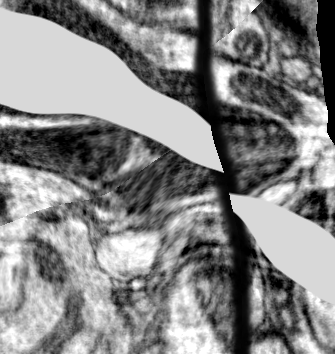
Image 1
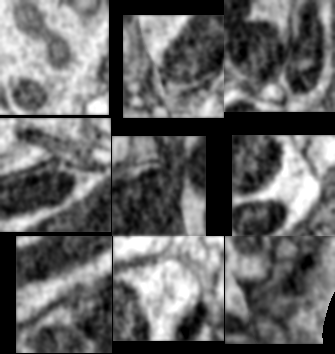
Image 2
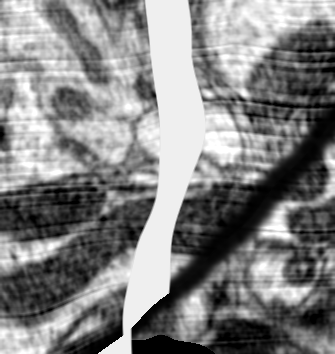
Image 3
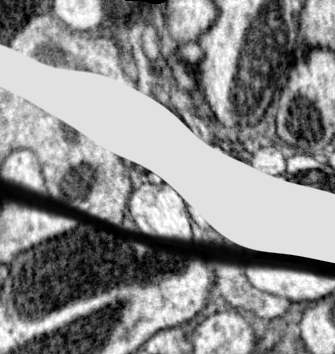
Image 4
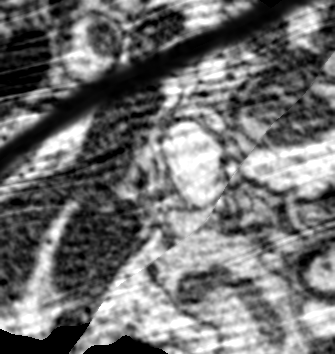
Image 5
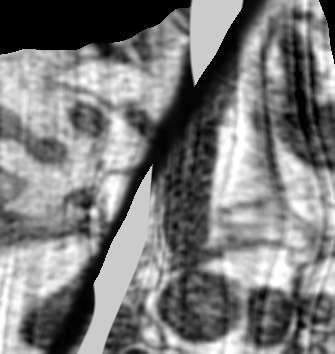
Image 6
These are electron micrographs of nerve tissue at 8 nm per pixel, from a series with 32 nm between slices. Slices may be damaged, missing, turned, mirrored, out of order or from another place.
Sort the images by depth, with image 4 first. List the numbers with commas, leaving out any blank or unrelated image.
4, 5, 1, 3, 6, 2

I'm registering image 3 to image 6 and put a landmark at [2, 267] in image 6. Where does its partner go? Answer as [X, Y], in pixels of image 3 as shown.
[223, 1]

